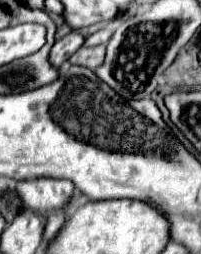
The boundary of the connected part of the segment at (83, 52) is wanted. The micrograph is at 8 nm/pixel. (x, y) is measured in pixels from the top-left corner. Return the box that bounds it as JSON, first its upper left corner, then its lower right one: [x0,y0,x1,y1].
[69,46,105,70]

